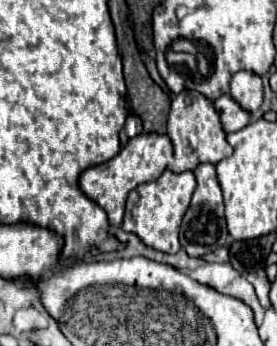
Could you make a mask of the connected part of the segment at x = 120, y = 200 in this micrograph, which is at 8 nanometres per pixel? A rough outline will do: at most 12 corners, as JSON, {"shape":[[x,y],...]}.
{"shape":[[140,133],[84,171],[80,189],[122,223],[128,193],[172,161],[168,135]]}

